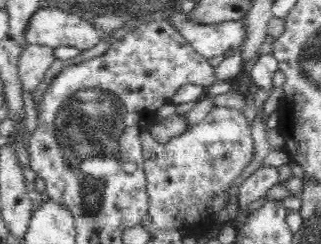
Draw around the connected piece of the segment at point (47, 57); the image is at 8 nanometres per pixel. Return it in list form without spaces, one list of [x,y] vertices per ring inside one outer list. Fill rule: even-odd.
[[[27,44],[18,62],[18,74],[26,93],[32,93],[44,80],[54,62],[54,50],[43,44]]]

